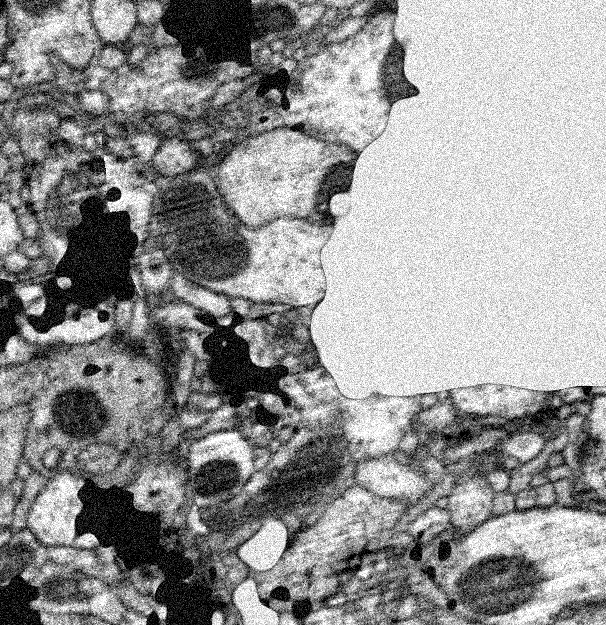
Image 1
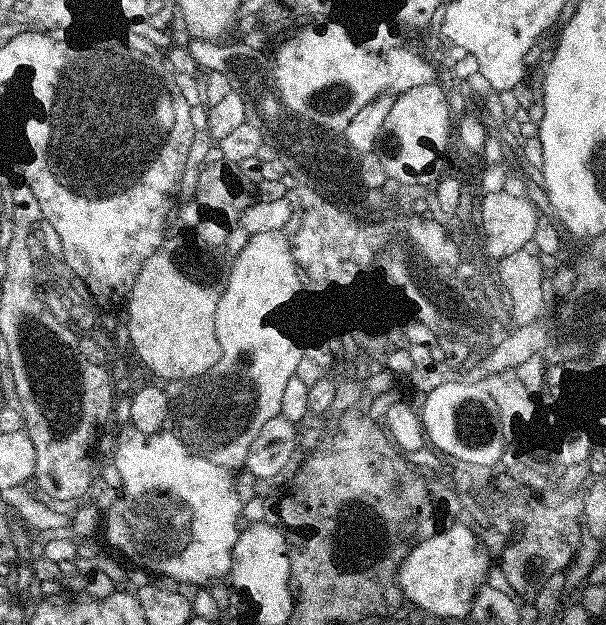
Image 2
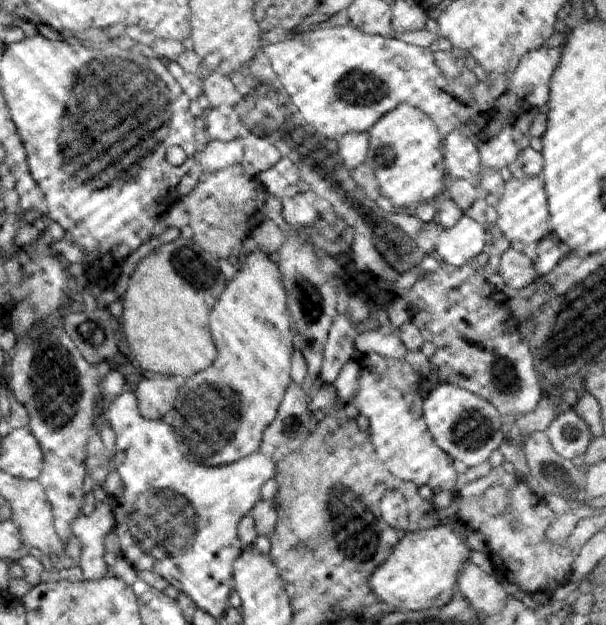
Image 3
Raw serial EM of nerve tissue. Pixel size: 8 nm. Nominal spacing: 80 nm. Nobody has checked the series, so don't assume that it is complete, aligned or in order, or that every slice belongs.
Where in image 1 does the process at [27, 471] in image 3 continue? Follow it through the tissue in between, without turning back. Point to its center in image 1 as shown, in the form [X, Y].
[114, 17]

